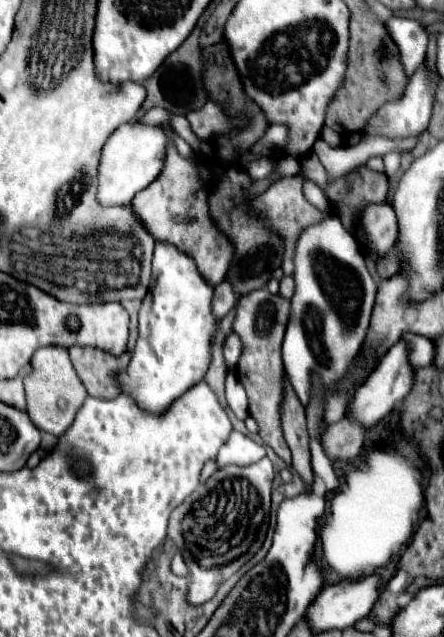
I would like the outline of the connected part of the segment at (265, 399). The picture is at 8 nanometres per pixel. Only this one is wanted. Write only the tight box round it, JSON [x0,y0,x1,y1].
[233,288,291,466]

